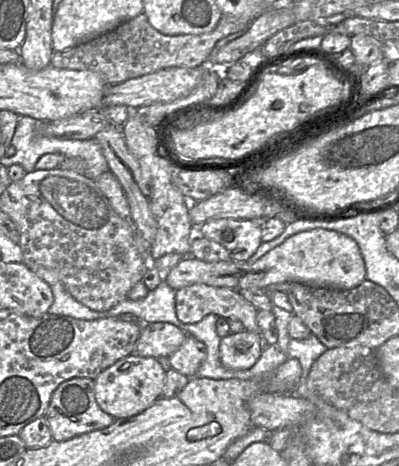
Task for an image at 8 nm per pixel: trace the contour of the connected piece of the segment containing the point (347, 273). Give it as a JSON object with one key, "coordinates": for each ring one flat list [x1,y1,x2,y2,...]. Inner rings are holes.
{"coordinates":[[316,228,297,233,254,263,236,261,204,262,191,256,183,259,165,276,164,281,178,290,192,284,206,284,234,290,261,289,284,282,299,282,311,287,352,289,366,279,366,267,357,243,342,233]]}

